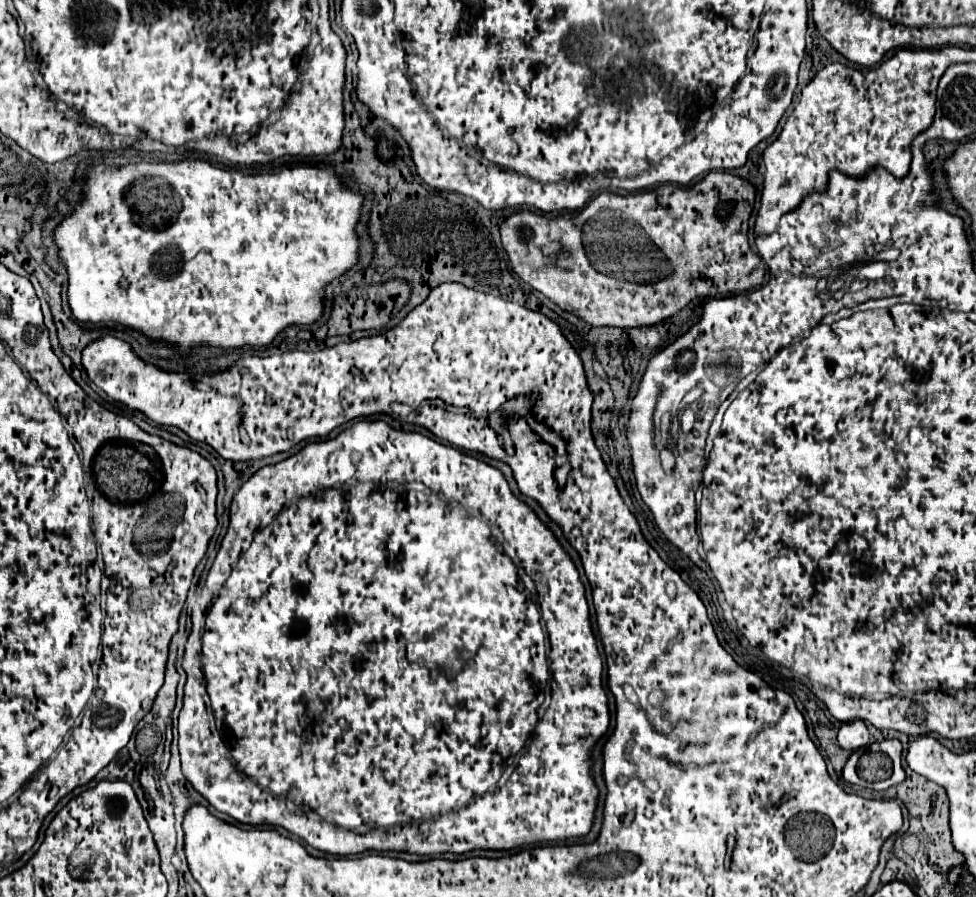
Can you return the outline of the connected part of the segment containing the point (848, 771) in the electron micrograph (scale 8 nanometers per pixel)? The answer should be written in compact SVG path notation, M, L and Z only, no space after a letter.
M852 754L843 767L842 778L852 785L858 785L861 787L868 786L868 783L856 774L856 756L852 756Z

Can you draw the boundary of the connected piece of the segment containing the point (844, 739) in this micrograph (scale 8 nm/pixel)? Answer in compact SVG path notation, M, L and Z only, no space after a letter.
M862 720L846 722L838 730L838 744L844 750L850 750L850 752L866 746L868 744L868 738L870 738L870 732L868 732L868 728L866 728L866 724Z

